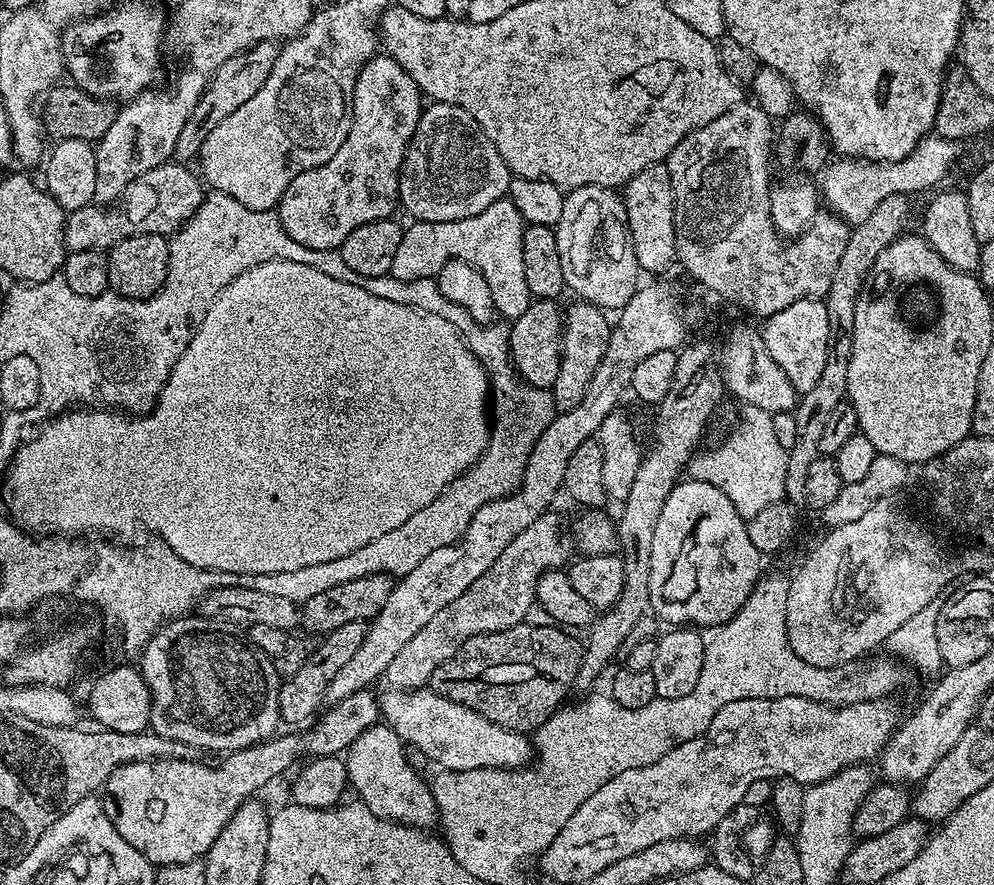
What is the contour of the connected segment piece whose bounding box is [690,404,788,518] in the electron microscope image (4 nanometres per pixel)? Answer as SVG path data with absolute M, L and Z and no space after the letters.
M749 404L743 405L742 411L736 432L730 433L713 452L701 451L691 461L690 476L694 480L710 482L710 486L718 486L718 490L734 502L738 514L747 518L785 499L788 449L781 446L774 435L771 412Z

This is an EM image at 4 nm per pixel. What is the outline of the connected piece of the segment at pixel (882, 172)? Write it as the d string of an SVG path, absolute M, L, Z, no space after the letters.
M929 134L906 158L898 162L879 164L877 160L853 160L840 158L829 163L823 169L824 181L819 181L818 188L822 200L829 204L831 211L848 226L865 222L878 204L890 195L908 196L912 192L922 192L938 183L956 164L960 156L961 145L954 140L943 140L942 137Z

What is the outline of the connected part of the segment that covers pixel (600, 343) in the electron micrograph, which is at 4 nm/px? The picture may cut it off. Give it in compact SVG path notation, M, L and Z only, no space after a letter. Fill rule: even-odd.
M577 299L562 316L562 339L559 345L560 365L558 376L552 386L552 401L556 403L557 413L566 410L574 410L578 402L586 394L590 386L590 380L594 378L594 372L598 370L598 364L606 354L606 342L610 342L612 324L607 320L605 309L596 308L585 300Z

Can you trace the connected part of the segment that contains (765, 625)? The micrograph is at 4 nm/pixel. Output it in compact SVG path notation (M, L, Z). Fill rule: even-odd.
M761 575L760 579L756 582L756 589L752 591L750 598L746 598L744 605L736 611L734 618L730 618L725 624L719 625L719 627L711 633L711 636L713 635L712 640L710 636L710 639L704 645L704 661L702 662L702 674L698 678L698 686L694 686L694 690L690 690L690 694L686 694L686 698L674 698L673 700L661 700L657 698L646 702L646 706L638 706L638 710L630 710L626 706L618 706L618 702L614 702L611 695L592 696L593 694L588 694L580 698L577 704L570 705L571 703L569 703L567 706L561 707L559 710L553 712L551 718L540 728L536 729L534 733L535 755L538 757L538 760L543 762L544 768L548 768L548 772L552 772L552 784L556 784L556 788L560 788L560 796L564 796L564 804L568 804L568 812L574 814L576 805L586 802L586 798L590 798L590 794L594 794L594 790L598 790L598 786L605 784L614 774L622 774L622 770L634 770L642 766L650 766L650 762L658 762L658 758L662 758L662 754L666 754L672 749L674 742L689 740L690 738L703 734L710 726L714 714L718 714L718 710L722 710L722 706L726 706L726 702L734 702L742 698L786 698L787 696L797 696L798 698L806 698L807 700L817 700L823 704L839 706L842 704L857 704L858 702L866 702L867 700L883 700L896 694L892 692L899 690L900 683L904 680L904 672L896 665L899 663L897 663L895 659L889 658L887 655L884 655L884 657L880 656L881 654L876 654L871 658L852 660L850 663L835 669L810 666L806 662L802 662L802 658L798 658L798 654L794 654L794 650L788 645L788 627L786 626L788 581L789 577L787 575Z

